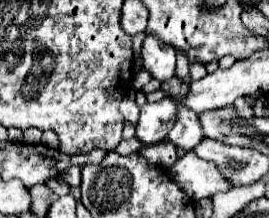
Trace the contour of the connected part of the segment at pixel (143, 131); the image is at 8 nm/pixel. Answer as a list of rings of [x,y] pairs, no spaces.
[[[165,96],[161,102],[141,106],[139,122],[135,124],[135,138],[145,146],[157,144],[165,140],[165,134],[173,128],[177,120],[177,100],[173,96]]]

